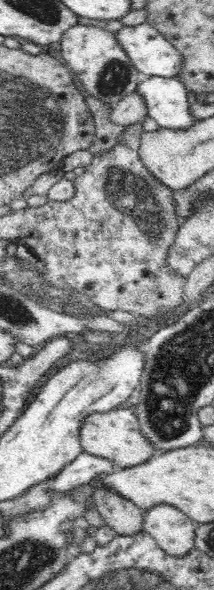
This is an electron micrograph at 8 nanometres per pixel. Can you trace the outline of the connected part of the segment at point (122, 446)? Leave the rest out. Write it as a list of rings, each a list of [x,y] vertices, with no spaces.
[[[126,405],[109,412],[87,414],[79,428],[79,440],[85,452],[110,460],[117,469],[141,464],[156,455],[153,445],[139,431],[139,421],[134,410]]]

